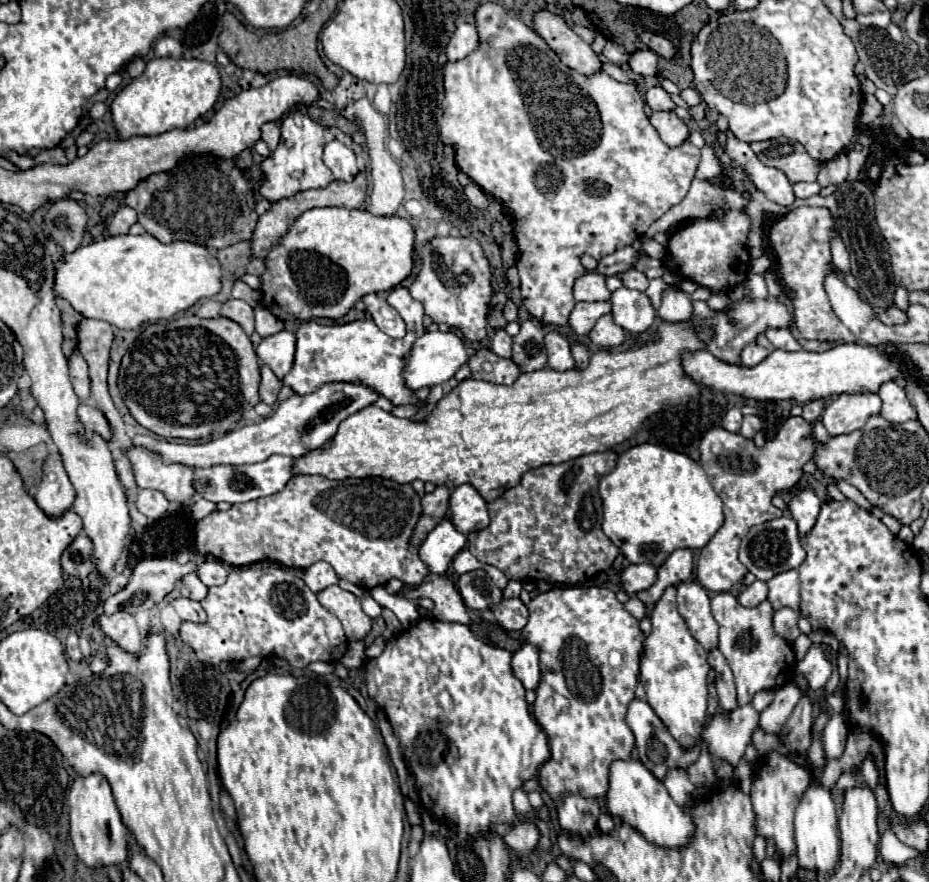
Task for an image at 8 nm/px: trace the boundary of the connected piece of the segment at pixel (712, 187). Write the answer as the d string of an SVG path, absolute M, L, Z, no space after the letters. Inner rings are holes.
M694 178L690 192L682 200L682 204L676 204L674 208L670 208L670 212L666 212L666 216L658 218L646 230L646 236L652 238L658 232L666 234L672 226L676 226L688 218L710 216L718 210L738 210L738 208L744 208L746 204L748 204L748 200L744 196L740 196L738 192L726 190L726 188L722 188L710 180Z

